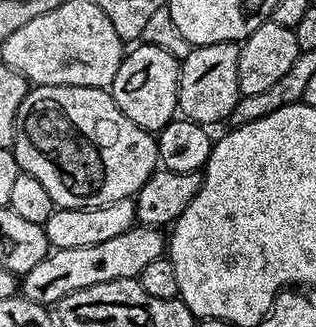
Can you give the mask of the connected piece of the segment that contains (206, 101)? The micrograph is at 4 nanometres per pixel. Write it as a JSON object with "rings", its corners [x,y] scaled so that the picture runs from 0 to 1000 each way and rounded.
{"rings":[[[741,128],[608,147],[598,171],[576,180],[566,208],[563,346],[601,373],[623,373],[658,391],[677,388],[677,373],[715,376],[763,297],[750,257],[753,180],[756,141]]]}

